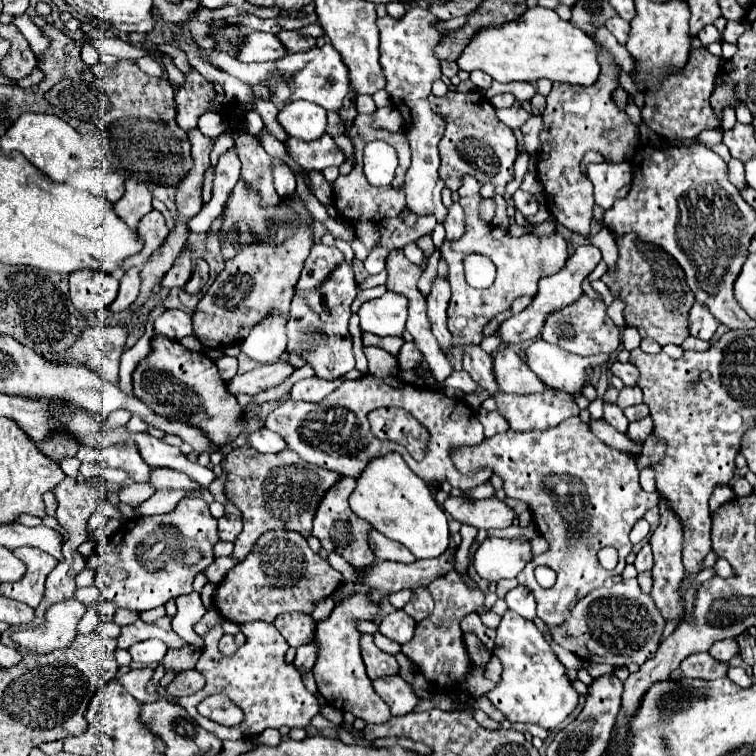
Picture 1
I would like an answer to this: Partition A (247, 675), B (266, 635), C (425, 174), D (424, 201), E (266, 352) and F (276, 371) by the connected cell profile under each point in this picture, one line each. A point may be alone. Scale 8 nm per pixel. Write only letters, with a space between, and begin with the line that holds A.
A B
C D
E
F

